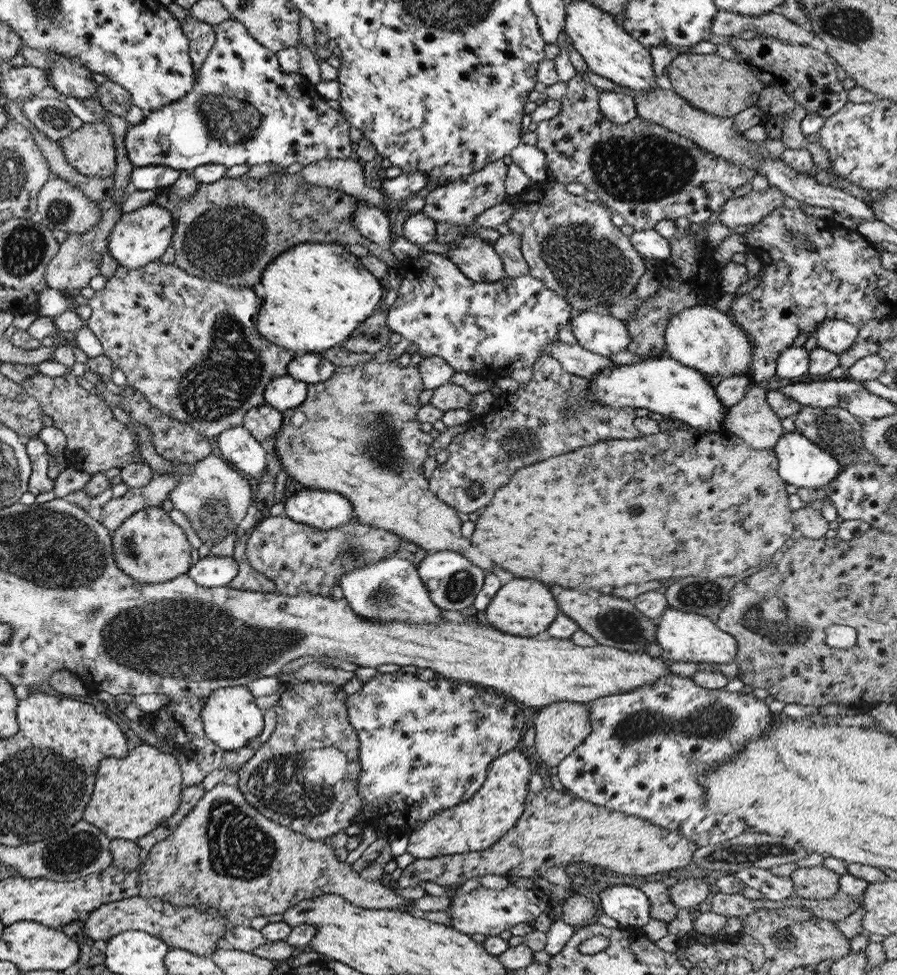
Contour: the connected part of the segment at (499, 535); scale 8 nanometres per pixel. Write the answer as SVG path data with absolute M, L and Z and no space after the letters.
M672 429L657 431L652 435L641 435L637 439L617 439L596 442L556 457L546 458L533 466L517 469L509 484L501 486L491 498L491 506L475 522L471 542L477 546L489 546L491 560L515 578L533 578L545 584L557 584L565 588L601 588L601 586L625 586L641 584L663 578L685 578L704 576L719 578L735 576L744 570L758 566L761 560L769 558L777 550L783 549L783 542L793 532L792 511L787 503L786 483L777 472L777 458L771 449L757 450L749 446L742 438L731 433L701 434L697 430Z

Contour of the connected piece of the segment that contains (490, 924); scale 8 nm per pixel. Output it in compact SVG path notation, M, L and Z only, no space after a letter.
M511 885L503 890L489 890L477 888L453 895L447 912L451 915L450 926L463 934L483 934L483 936L498 936L502 930L507 930L519 922L532 924L539 914L550 910L549 897L538 889L514 888Z

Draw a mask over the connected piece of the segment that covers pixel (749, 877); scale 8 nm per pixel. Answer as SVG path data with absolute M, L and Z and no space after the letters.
M744 868L732 873L744 886L759 891L769 900L783 900L793 896L793 883L790 877L773 875L763 868Z

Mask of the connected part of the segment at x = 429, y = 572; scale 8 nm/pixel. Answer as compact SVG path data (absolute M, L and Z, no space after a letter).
M451 550L432 551L416 565L421 582L424 582L431 602L443 611L471 612L472 602L481 584L483 572L473 564Z

